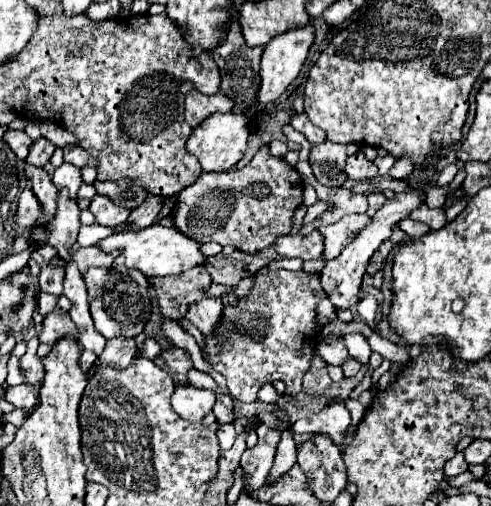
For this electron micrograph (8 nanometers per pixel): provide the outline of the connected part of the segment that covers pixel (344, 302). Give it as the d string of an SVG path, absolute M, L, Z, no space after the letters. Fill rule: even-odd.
M413 186L415 192L413 194L397 194L393 200L387 200L383 208L377 210L377 214L371 218L371 224L367 228L363 228L355 240L333 260L329 260L325 264L325 268L321 270L321 282L323 282L323 290L327 290L327 296L329 300L333 302L335 308L351 308L355 302L357 302L357 296L359 296L359 284L361 284L361 278L367 270L367 262L369 258L373 256L373 252L391 236L391 228L393 224L399 224L401 220L405 220L411 210L415 210L421 202L423 202L423 194L421 194L421 188L419 186Z

